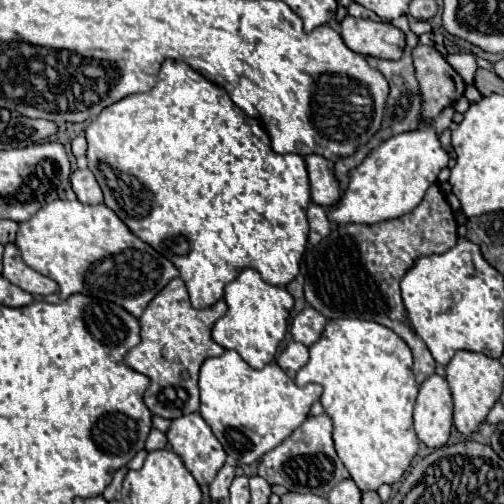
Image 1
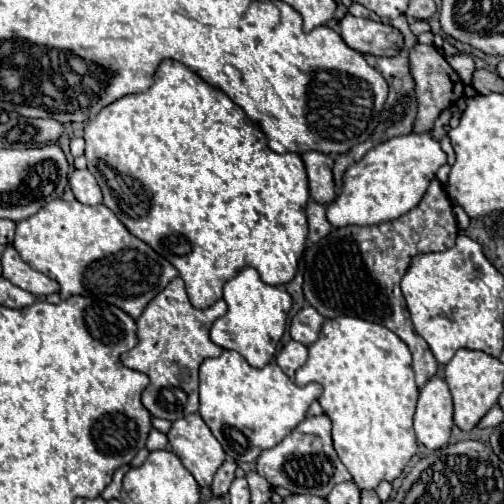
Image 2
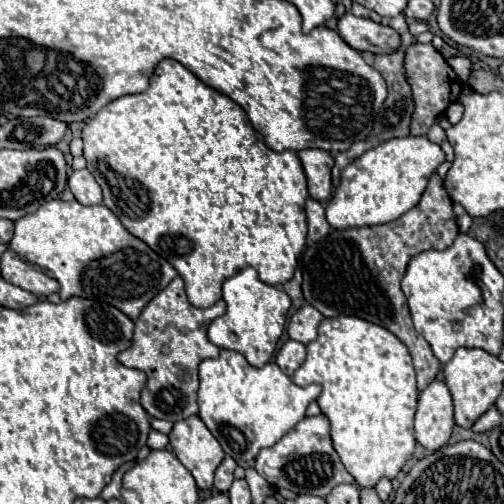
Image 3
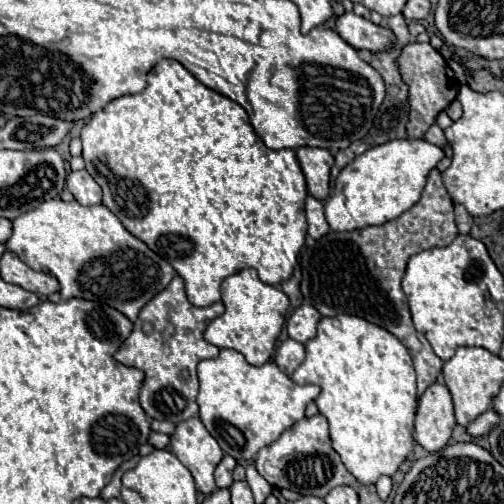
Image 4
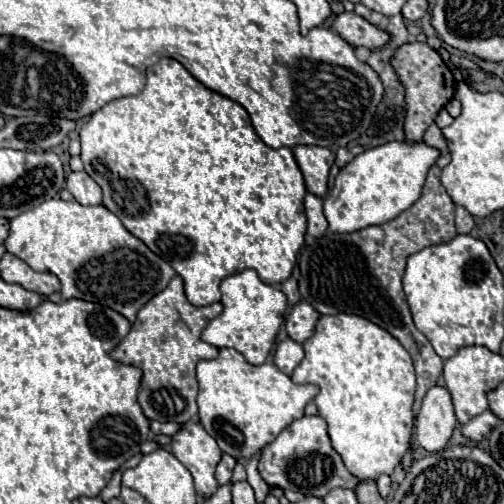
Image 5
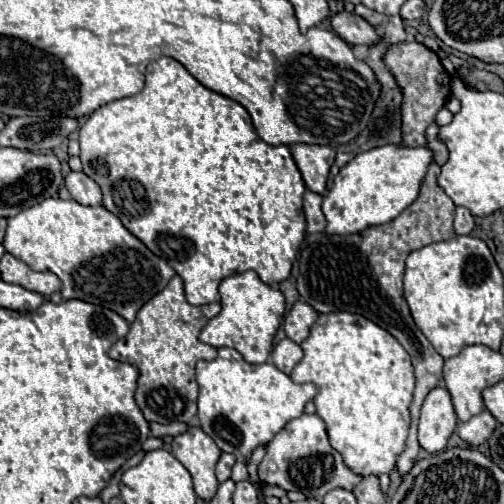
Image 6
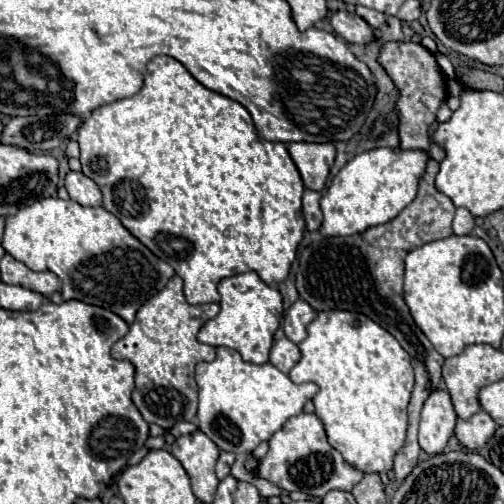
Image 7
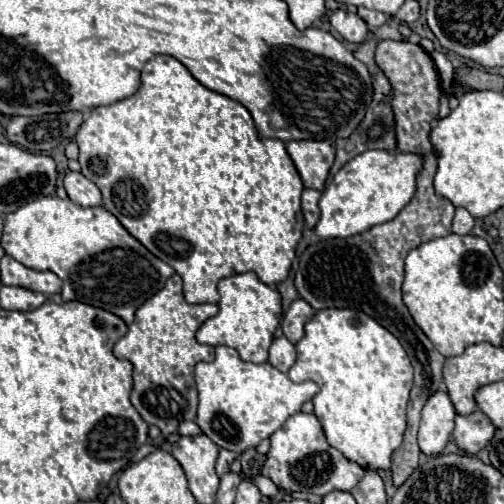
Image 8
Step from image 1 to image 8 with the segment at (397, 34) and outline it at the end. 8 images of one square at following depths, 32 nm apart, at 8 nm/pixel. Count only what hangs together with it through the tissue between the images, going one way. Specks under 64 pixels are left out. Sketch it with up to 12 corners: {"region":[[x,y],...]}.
{"region":[[336,10],[330,24],[346,42],[362,44],[370,30],[358,14]]}

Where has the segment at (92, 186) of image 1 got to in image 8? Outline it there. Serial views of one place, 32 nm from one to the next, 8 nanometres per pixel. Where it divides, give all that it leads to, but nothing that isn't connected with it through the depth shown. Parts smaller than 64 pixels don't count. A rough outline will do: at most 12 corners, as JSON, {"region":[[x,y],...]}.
{"region":[[68,172],[64,188],[78,206],[100,206],[98,186],[82,172]]}

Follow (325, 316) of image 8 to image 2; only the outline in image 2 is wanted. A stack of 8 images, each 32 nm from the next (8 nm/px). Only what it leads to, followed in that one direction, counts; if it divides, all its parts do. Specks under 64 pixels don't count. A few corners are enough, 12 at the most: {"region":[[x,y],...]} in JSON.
{"region":[[326,320],[294,382],[322,384],[334,448],[360,490],[418,450],[408,346]]}

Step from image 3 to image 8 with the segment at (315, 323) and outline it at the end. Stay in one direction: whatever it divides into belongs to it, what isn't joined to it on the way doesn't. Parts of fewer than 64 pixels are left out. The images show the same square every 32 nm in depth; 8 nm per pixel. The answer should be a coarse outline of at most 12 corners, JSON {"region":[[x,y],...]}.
{"region":[[306,300],[292,302],[282,318],[284,336],[302,340],[304,324],[314,310]]}

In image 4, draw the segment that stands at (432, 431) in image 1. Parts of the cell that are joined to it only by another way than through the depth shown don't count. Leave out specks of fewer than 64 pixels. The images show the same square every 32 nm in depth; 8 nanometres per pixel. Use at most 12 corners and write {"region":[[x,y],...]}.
{"region":[[434,382],[420,396],[414,440],[438,452],[456,426],[452,396]]}

